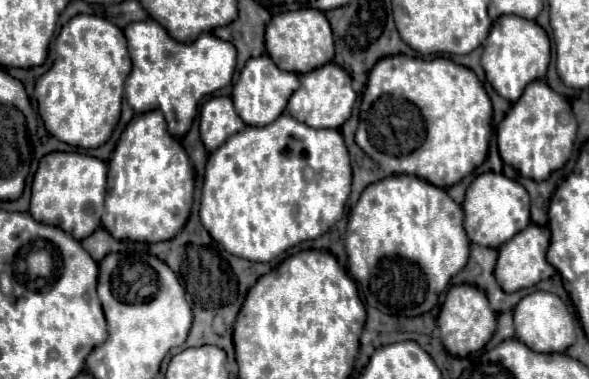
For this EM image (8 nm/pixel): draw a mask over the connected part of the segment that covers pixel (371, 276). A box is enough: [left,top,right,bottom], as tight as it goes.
[346,176,470,316]

